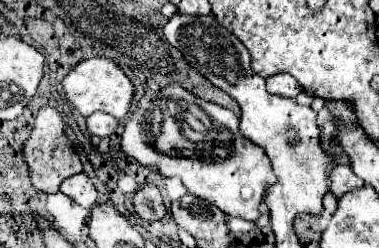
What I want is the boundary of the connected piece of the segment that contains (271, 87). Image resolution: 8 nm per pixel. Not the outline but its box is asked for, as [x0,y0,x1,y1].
[267,74,303,98]

